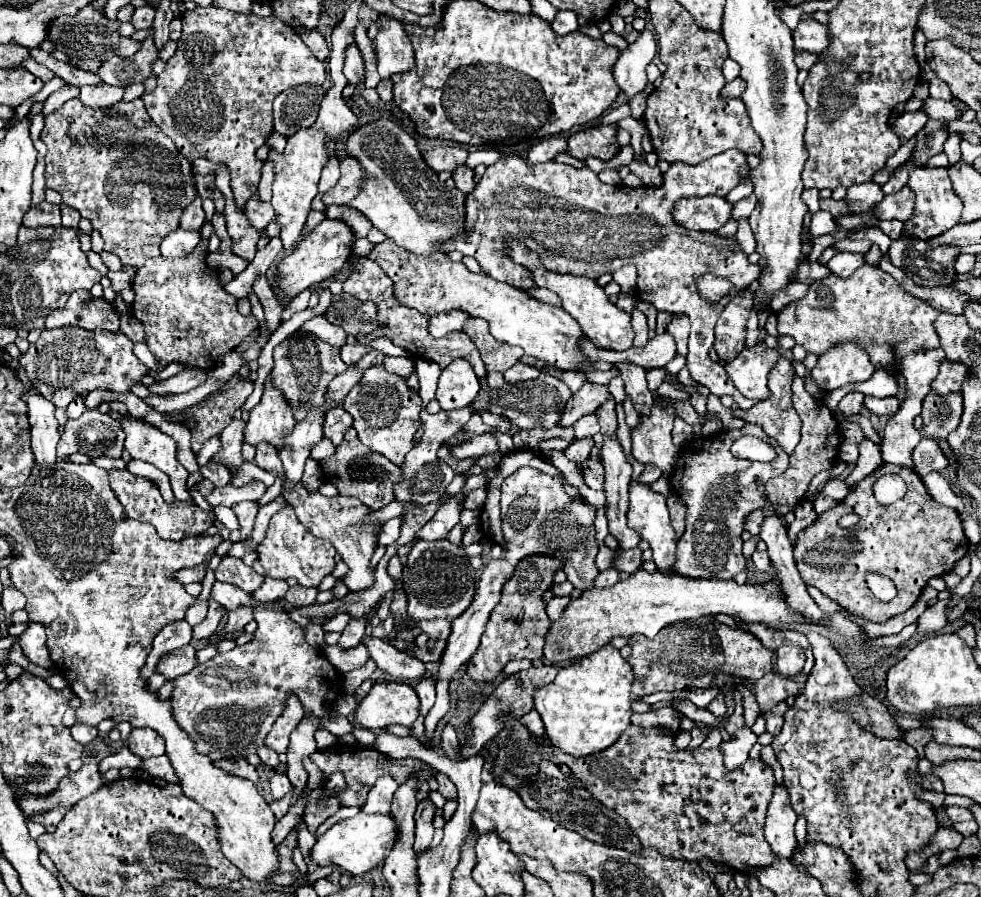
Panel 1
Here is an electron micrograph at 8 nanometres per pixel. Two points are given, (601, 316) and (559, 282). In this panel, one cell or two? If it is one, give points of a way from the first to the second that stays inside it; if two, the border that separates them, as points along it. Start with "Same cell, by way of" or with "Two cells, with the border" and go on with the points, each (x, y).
Same cell, by way of (591, 307)

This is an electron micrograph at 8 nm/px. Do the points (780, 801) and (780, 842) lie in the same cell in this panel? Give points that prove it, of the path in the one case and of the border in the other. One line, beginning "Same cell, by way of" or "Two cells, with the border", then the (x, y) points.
Same cell, by way of (780, 822)

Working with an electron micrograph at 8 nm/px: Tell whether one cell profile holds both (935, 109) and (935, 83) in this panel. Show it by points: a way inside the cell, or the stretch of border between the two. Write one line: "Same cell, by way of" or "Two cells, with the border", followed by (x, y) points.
Two cells, with the border (930, 96), (938, 100), (951, 102)

